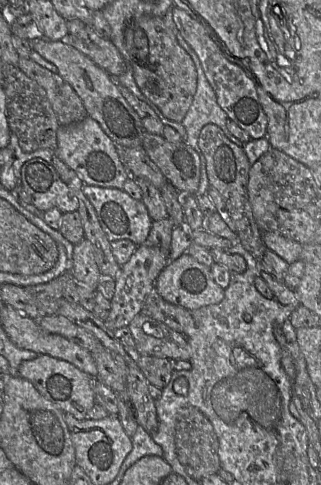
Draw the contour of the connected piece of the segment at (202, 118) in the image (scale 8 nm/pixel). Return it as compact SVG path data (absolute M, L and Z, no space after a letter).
M198 56L192 60L197 71L197 88L192 104L181 122L186 130L186 136L183 142L194 149L199 155L201 162L206 163L198 145L200 130L206 124L214 124L218 127L225 126L228 123L226 119L229 119L229 117L219 106L216 94L204 74Z

